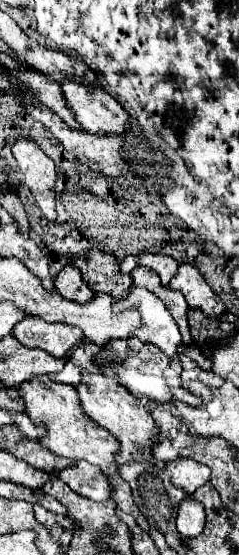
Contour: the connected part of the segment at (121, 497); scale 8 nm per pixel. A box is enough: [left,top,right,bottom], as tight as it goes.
[17,374,149,531]

